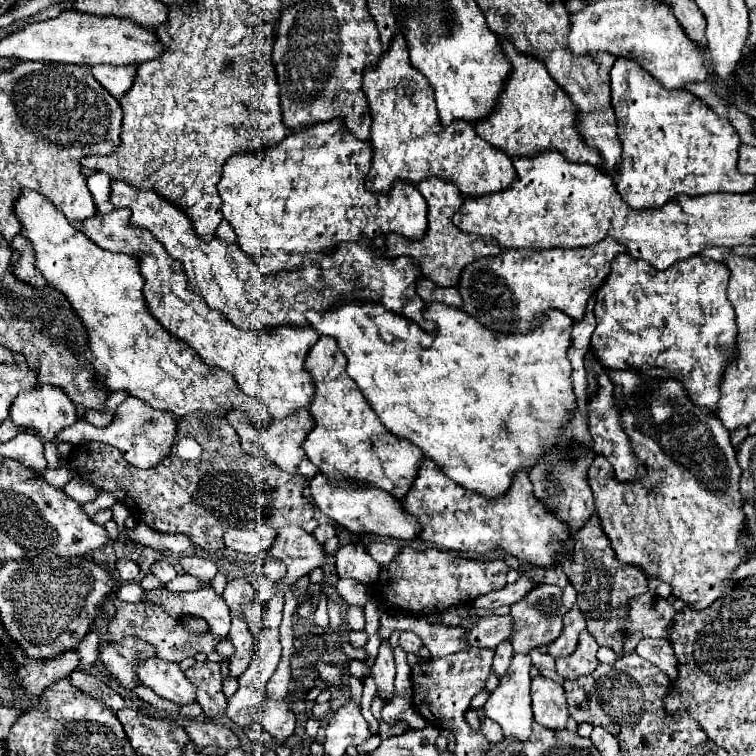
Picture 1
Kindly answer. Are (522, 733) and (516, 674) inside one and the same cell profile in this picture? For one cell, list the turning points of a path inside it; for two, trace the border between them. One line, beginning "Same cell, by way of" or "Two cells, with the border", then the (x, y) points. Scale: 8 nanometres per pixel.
Same cell, by way of (518, 704)

